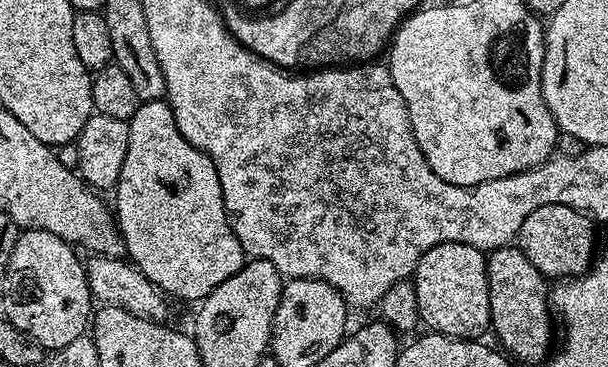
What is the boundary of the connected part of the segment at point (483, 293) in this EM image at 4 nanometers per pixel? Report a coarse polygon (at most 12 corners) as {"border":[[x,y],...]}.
{"border":[[439,244],[412,283],[433,333],[491,329],[487,255]]}

